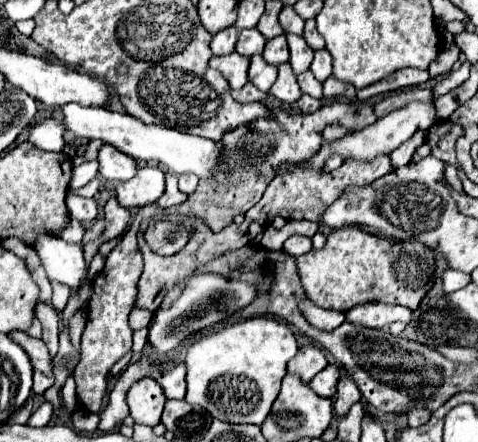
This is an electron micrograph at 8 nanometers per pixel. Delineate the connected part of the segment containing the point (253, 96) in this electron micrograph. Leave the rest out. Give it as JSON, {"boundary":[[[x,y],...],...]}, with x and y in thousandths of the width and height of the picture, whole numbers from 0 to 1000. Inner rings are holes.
{"boundary":[[[517,186],[504,204],[487,204],[483,217],[487,217],[496,231],[550,231],[550,226],[559,222],[559,213],[546,208],[546,204],[538,204],[538,195],[525,190],[525,186]]]}

